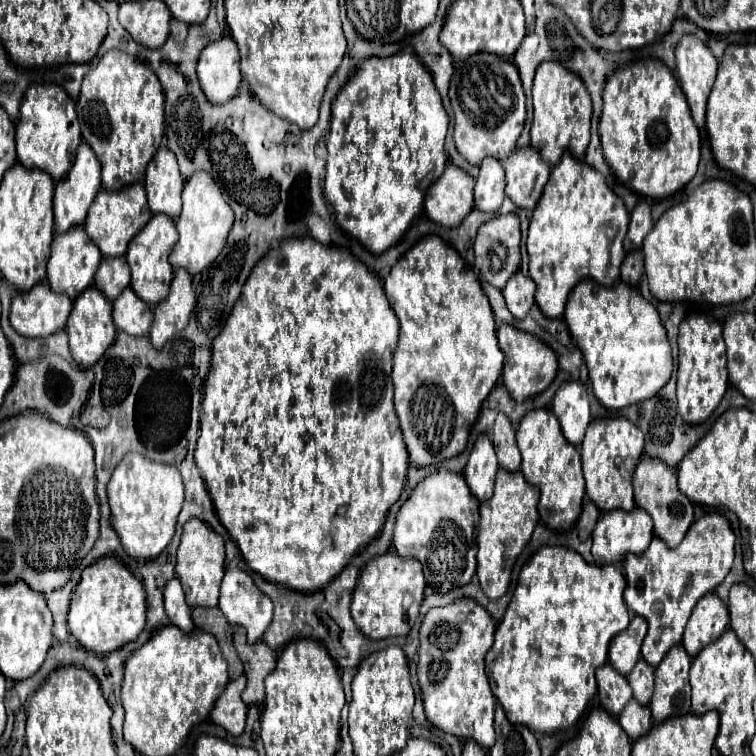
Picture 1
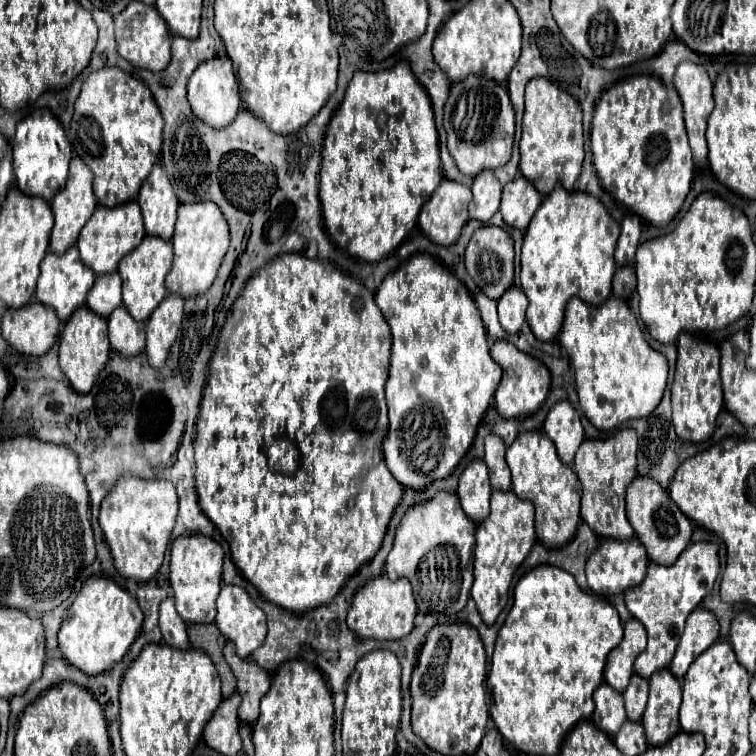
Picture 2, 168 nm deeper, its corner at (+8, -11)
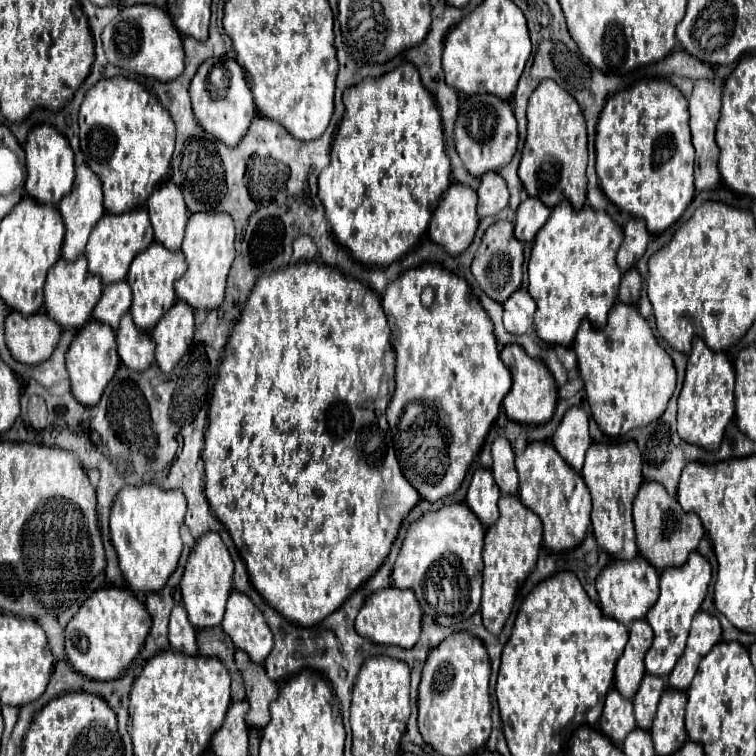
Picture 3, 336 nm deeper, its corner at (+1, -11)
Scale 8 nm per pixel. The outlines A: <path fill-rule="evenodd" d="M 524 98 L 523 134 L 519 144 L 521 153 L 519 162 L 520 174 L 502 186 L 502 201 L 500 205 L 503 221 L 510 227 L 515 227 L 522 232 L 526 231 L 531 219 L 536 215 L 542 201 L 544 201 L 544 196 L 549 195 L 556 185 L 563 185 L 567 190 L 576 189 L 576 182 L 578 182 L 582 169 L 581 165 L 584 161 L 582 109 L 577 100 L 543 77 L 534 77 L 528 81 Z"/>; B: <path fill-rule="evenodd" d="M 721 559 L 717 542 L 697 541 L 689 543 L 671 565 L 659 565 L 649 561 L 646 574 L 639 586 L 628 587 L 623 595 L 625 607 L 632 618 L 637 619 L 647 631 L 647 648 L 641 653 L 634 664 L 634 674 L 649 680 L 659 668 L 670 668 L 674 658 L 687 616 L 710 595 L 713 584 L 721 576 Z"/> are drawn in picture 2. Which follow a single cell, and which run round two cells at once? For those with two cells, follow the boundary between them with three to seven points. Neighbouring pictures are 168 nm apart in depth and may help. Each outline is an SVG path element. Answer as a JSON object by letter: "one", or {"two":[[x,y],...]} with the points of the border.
{"A":{"two":[[519,174],[526,177],[543,196]]},"B":"one"}

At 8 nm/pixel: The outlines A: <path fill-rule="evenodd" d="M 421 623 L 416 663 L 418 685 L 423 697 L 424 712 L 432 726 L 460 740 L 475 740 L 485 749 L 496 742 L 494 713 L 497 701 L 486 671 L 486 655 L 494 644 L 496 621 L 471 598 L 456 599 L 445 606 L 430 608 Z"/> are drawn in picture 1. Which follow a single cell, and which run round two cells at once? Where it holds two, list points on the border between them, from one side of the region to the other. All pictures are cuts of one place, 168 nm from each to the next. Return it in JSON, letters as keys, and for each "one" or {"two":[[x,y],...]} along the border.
{"A":"one"}

